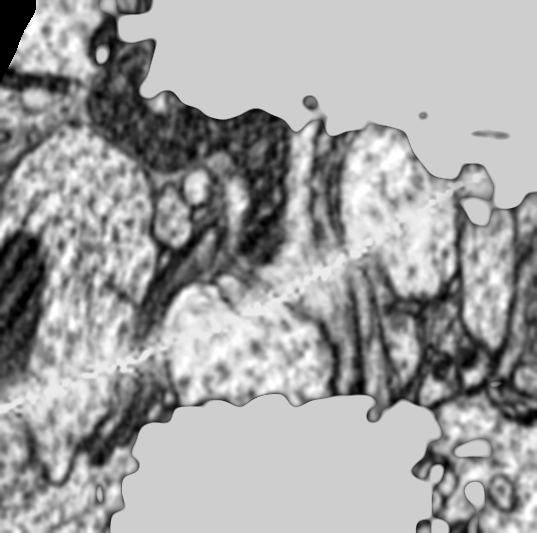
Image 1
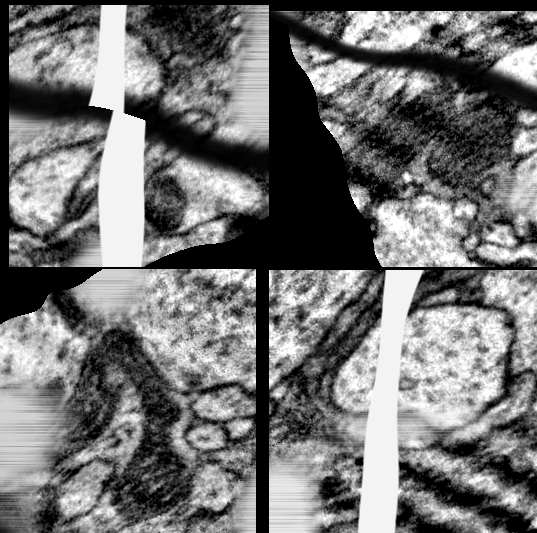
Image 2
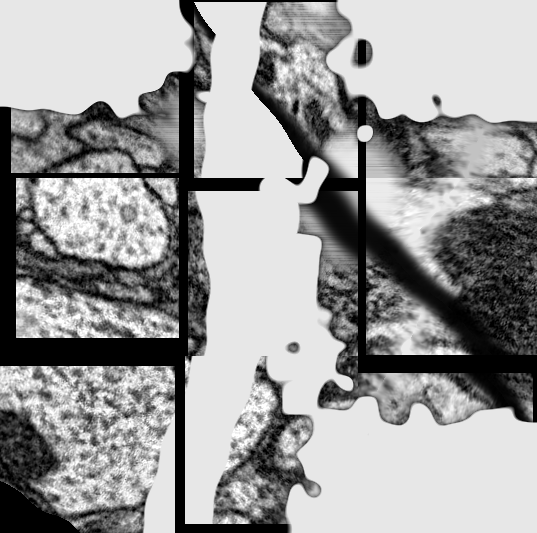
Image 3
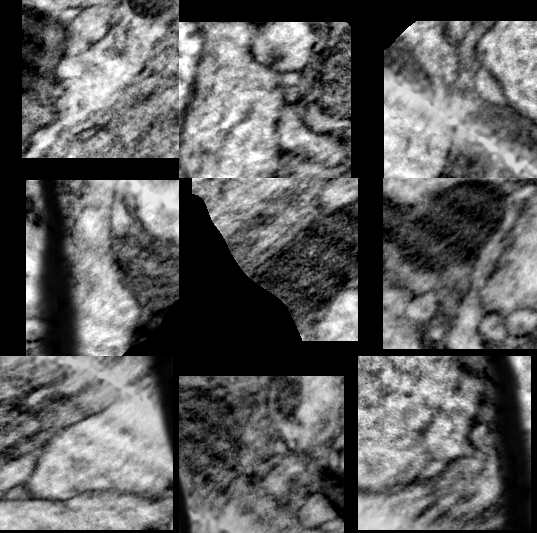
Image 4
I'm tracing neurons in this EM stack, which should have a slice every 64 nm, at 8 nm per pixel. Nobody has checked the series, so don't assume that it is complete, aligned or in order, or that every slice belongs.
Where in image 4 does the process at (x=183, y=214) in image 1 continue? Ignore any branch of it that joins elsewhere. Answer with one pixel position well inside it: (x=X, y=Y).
(x=394, y=512)

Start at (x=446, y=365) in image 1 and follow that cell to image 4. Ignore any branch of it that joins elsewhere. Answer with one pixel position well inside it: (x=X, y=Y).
(x=304, y=401)

